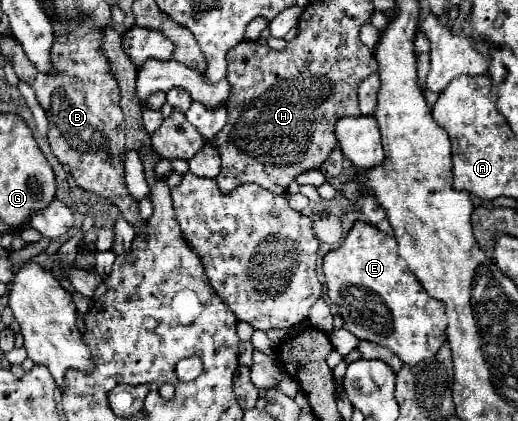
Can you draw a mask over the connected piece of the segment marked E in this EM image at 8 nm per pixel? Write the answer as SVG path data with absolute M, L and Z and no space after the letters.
M356 222L348 232L346 240L342 242L342 246L324 256L322 270L326 276L328 298L340 308L344 328L350 330L354 336L358 336L360 340L368 340L384 348L390 348L406 366L416 366L422 360L434 358L440 346L448 340L444 308L436 298L430 298L424 292L424 288L420 286L420 282L412 272L408 270L402 272L402 262L396 250L394 236L380 232L376 226Z

